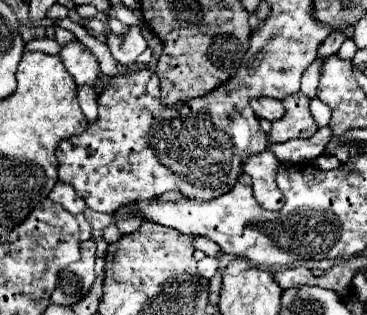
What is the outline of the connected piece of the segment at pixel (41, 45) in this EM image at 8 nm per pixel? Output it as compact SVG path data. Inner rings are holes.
M47 37L43 39L34 39L32 42L26 42L26 46L24 46L24 52L41 51L50 55L57 55L60 50L60 45L55 40Z

